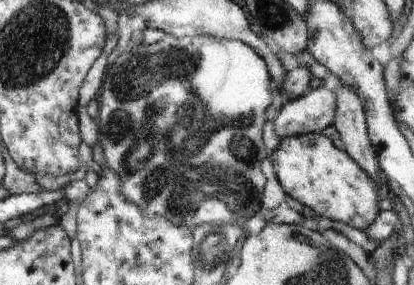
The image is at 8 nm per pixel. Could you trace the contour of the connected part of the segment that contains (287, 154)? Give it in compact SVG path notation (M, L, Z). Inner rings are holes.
M322 133L282 138L269 157L286 194L324 218L345 222L358 230L364 230L380 212L376 184L346 151L334 147L332 140Z

